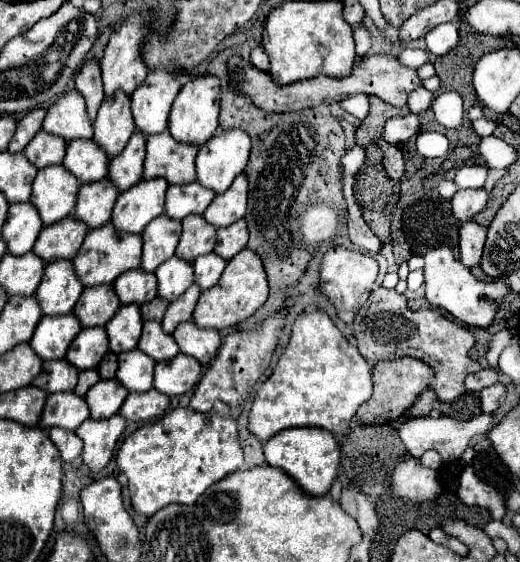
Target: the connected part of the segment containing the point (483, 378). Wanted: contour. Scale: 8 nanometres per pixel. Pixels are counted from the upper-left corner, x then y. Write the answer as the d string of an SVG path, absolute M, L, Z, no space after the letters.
M484 368L484 370L476 372L476 374L466 376L464 386L466 386L468 392L478 392L478 390L482 390L482 388L486 388L486 386L492 386L496 380L498 380L496 370L492 370L492 368Z

